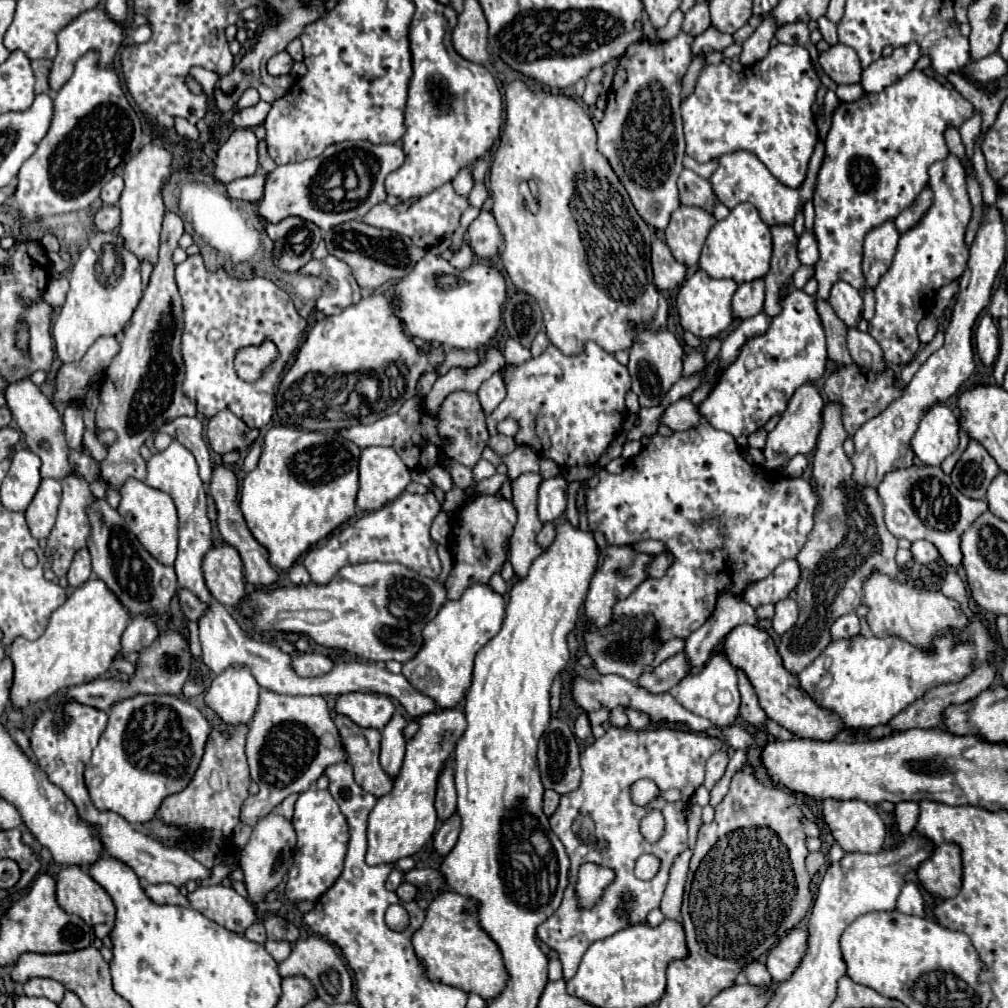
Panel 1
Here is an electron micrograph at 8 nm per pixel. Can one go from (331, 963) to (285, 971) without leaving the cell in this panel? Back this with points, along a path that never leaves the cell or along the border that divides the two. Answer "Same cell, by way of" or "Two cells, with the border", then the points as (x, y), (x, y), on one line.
Same cell, by way of (326, 958)

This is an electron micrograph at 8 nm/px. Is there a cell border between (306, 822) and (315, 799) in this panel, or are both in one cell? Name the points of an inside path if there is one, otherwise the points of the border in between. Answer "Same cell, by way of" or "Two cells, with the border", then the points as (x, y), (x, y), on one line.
Same cell, by way of (308, 804)

